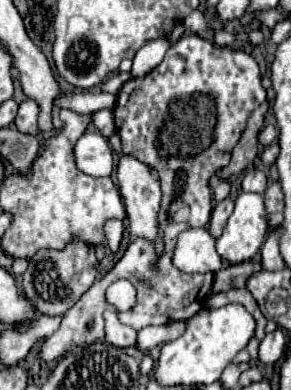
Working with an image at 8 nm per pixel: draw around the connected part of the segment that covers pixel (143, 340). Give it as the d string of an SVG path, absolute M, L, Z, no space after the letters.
M174 322L174 324L164 324L164 326L146 326L138 332L138 342L136 348L142 352L150 352L152 348L172 342L178 336L182 336L182 332L186 330L186 322Z

